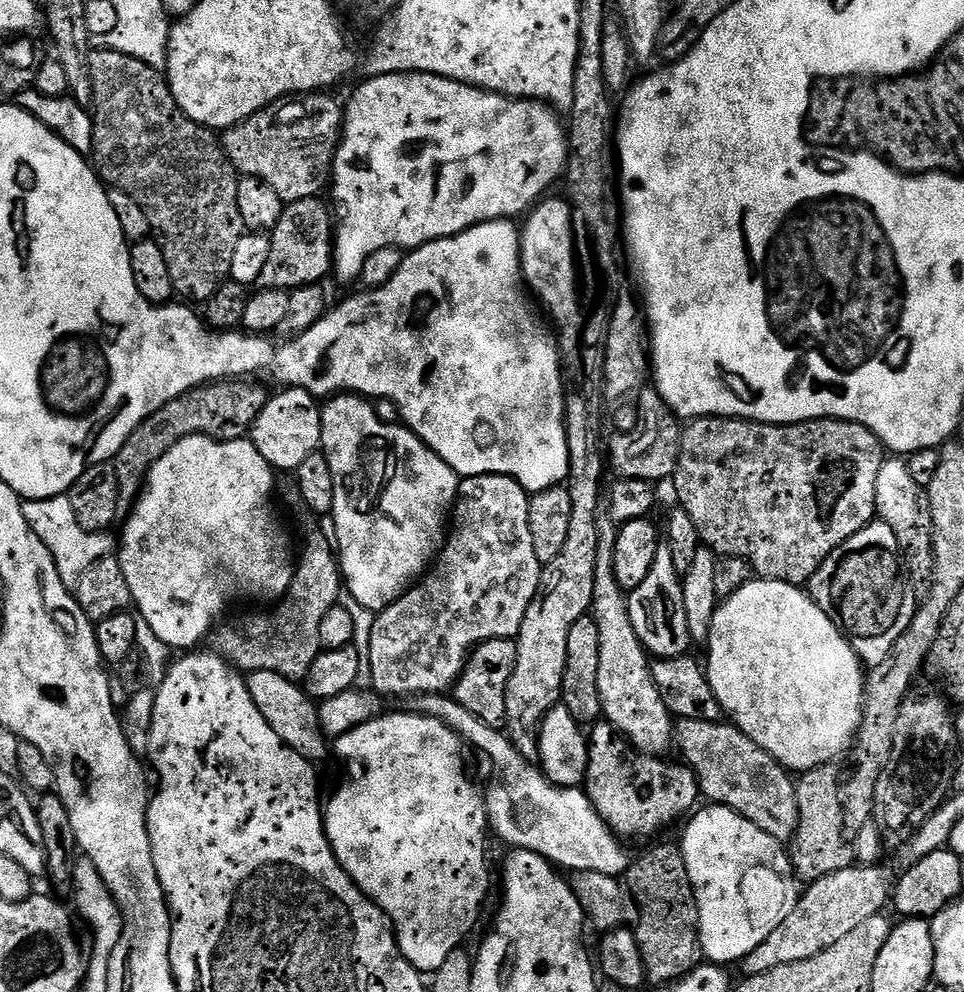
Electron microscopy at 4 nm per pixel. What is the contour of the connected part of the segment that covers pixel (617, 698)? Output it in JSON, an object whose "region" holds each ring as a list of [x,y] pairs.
{"region":[[[604,522],[599,525],[596,581],[594,582],[594,598],[590,609],[591,615],[598,622],[598,643],[602,646],[602,654],[598,657],[598,694],[602,698],[602,716],[607,723],[615,726],[616,731],[636,749],[648,756],[663,757],[664,751],[674,744],[674,717],[662,702],[658,686],[652,677],[649,653],[644,651],[644,643],[634,634],[634,626],[628,613],[628,598],[624,589],[618,586],[614,576],[612,551],[616,545],[617,525]]]}

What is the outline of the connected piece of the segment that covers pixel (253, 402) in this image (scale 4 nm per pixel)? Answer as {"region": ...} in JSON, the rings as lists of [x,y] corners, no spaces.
{"region":[[[251,379],[217,380],[204,384],[192,392],[166,402],[153,416],[143,420],[130,434],[122,450],[114,457],[118,474],[120,502],[124,506],[135,505],[144,490],[148,472],[168,450],[187,436],[213,436],[216,440],[243,440],[251,433],[252,423],[268,405],[270,392]]]}

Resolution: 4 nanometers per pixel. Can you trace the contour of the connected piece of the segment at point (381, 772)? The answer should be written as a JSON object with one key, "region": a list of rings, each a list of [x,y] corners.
{"region":[[[415,710],[409,712],[392,712],[389,716],[383,714],[359,724],[357,728],[351,728],[344,736],[337,736],[334,740],[334,752],[340,755],[344,763],[344,777],[332,796],[332,801],[327,801],[324,814],[324,829],[328,835],[328,841],[332,843],[334,854],[338,862],[346,870],[346,874],[354,883],[362,889],[366,895],[383,910],[388,917],[388,923],[392,925],[400,952],[413,964],[421,974],[434,974],[450,954],[454,954],[463,944],[464,939],[472,932],[476,919],[480,916],[480,907],[488,896],[488,864],[484,861],[484,831],[489,831],[488,809],[483,806],[477,808],[439,808],[432,804],[448,788],[452,780],[452,768],[460,764],[459,756],[466,752],[466,745],[460,739],[460,735],[450,726],[446,726],[438,718],[433,716],[422,716]]]}

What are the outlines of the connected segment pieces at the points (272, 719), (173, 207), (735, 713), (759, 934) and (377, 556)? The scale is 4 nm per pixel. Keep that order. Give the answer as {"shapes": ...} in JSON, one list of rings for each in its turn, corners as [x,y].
{"shapes":[[[[270,670],[247,673],[246,679],[250,696],[254,698],[254,706],[258,706],[262,718],[270,722],[273,730],[279,732],[282,742],[286,742],[296,752],[313,762],[320,762],[320,759],[330,752],[326,733],[320,727],[317,701],[313,700],[297,681],[287,680],[282,674],[274,674]]],[[[111,50],[93,51],[88,65],[94,99],[95,124],[90,155],[94,167],[105,185],[130,194],[130,198],[146,210],[153,233],[164,245],[166,266],[170,266],[176,296],[184,302],[206,302],[229,279],[234,250],[246,233],[242,210],[238,210],[240,176],[224,152],[221,137],[213,129],[191,120],[180,109],[161,69]]],[[[753,578],[717,607],[706,651],[706,675],[723,715],[785,768],[803,774],[851,749],[864,720],[866,668],[843,632],[803,587]]],[[[721,804],[704,807],[708,808],[701,807],[687,821],[682,851],[692,883],[703,959],[732,966],[735,960],[743,962],[750,950],[762,946],[778,930],[794,900],[794,873],[781,841],[770,838],[766,830],[758,830],[754,822]]],[[[341,394],[329,399],[323,405],[320,413],[320,448],[326,462],[330,462],[330,474],[334,478],[334,506],[330,513],[330,521],[332,520],[333,526],[336,527],[334,544],[338,549],[338,563],[343,583],[346,585],[346,591],[352,594],[366,610],[379,614],[417,583],[429,571],[433,561],[439,557],[440,549],[444,547],[446,529],[450,524],[449,513],[453,511],[460,491],[461,477],[457,476],[456,471],[450,466],[446,466],[446,462],[442,462],[442,458],[438,458],[434,450],[427,448],[407,426],[401,426],[399,423],[384,424],[382,418],[376,413],[375,407],[365,397],[355,394]]]]}

